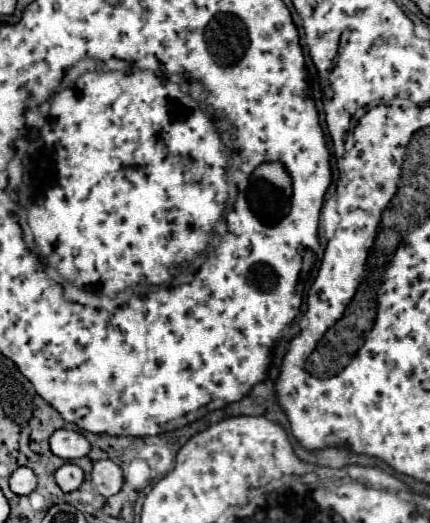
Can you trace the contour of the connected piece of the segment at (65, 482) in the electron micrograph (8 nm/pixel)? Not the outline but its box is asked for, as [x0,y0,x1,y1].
[55,463,83,493]

